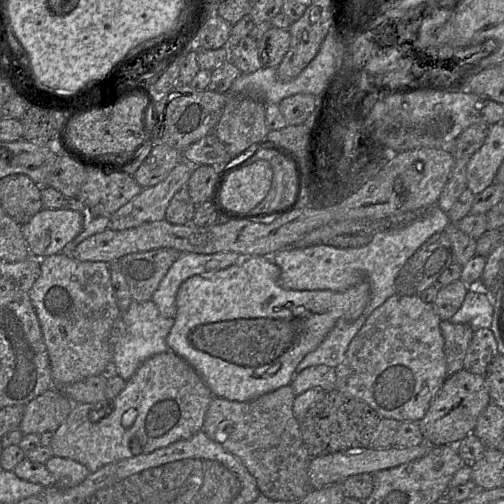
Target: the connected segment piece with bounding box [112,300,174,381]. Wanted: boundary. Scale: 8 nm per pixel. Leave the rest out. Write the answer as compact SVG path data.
M133 300L120 317L125 322L126 334L113 346L112 362L117 367L117 375L127 381L147 359L156 354L171 351L166 340L174 324L174 318L163 317L152 300L144 302Z

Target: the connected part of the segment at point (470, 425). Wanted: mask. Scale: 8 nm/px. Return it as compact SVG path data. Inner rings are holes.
M461 369L448 376L425 416L419 421L425 442L431 445L457 445L465 436L473 433L480 414L489 404L490 397L484 375Z

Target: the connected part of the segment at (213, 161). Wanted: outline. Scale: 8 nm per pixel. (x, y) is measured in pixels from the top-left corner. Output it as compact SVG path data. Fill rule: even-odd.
M208 134L188 146L183 152L184 161L195 165L221 167L229 160L227 147L214 135Z

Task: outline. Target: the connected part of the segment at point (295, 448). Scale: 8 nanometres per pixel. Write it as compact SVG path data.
M290 385L244 402L213 397L204 418L202 430L206 435L237 457L256 480L260 493L271 500L296 502L311 490L308 467L312 457L303 443L299 421L293 413L295 397Z

